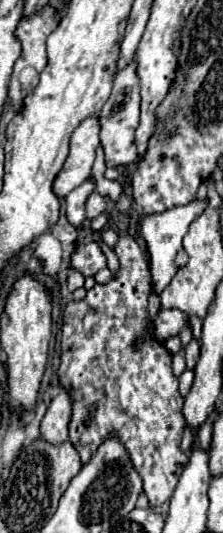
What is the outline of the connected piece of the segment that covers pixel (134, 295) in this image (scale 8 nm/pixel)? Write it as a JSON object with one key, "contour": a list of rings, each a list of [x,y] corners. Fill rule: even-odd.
{"contour":[[[121,234],[115,244],[119,258],[119,272],[107,284],[95,284],[87,290],[87,296],[79,302],[69,302],[63,310],[61,326],[61,364],[57,370],[59,384],[67,390],[73,412],[69,420],[69,442],[81,456],[81,464],[87,464],[97,448],[111,436],[123,442],[133,468],[143,478],[143,492],[149,498],[149,506],[161,506],[167,502],[179,482],[179,476],[189,462],[181,450],[181,436],[185,430],[183,396],[177,392],[177,376],[171,370],[171,354],[155,338],[149,336],[147,298],[153,292],[149,260],[143,248],[131,234]],[[89,310],[99,310],[101,318],[93,328],[83,326],[83,318]]]}

